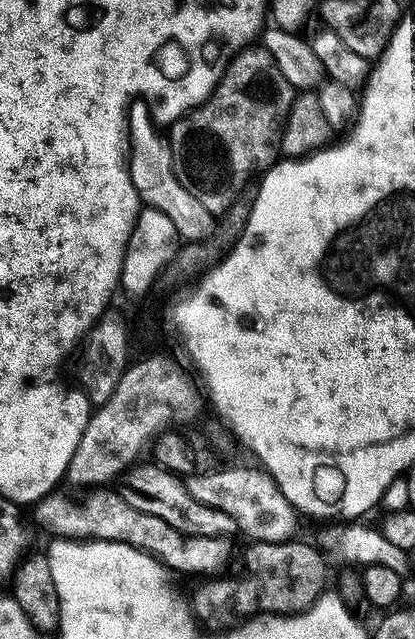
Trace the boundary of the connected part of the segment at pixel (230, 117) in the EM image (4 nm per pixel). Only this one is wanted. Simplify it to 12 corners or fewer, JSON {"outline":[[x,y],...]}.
{"outline":[[235,54],[168,126],[173,174],[214,215],[281,153],[293,85]]}

